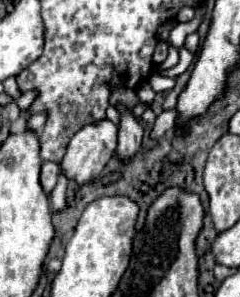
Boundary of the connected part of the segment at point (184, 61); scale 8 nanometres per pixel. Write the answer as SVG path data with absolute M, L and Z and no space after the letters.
M183 46L179 49L179 62L177 65L168 70L159 70L156 68L155 72L158 72L166 77L177 78L189 68L189 66L192 64L192 61L193 54Z

